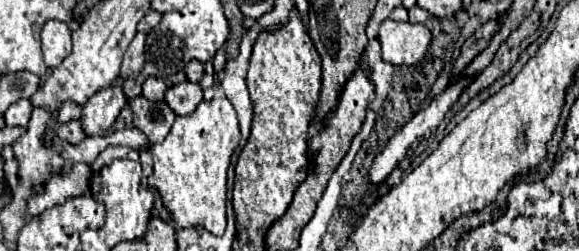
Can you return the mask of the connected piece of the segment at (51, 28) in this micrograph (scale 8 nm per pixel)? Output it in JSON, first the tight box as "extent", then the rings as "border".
{"extent":[42,20,72,68],"border":[[[48,20],[44,24],[44,28],[42,28],[42,52],[44,52],[44,62],[48,68],[56,68],[72,52],[70,28],[64,22]]]}

